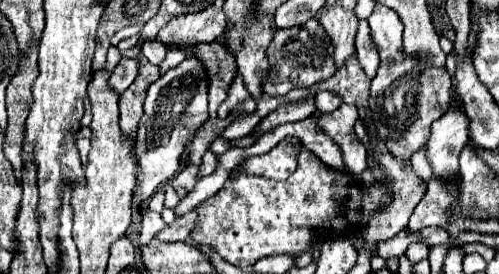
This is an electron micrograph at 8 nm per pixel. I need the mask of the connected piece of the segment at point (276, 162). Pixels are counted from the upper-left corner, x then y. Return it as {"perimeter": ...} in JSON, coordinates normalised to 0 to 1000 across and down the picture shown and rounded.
{"perimeter":[[[575,500],[531,566],[495,573],[459,631],[455,661],[471,653],[471,639],[515,639],[531,653],[571,657],[593,620],[595,566],[603,544],[603,507]]]}

